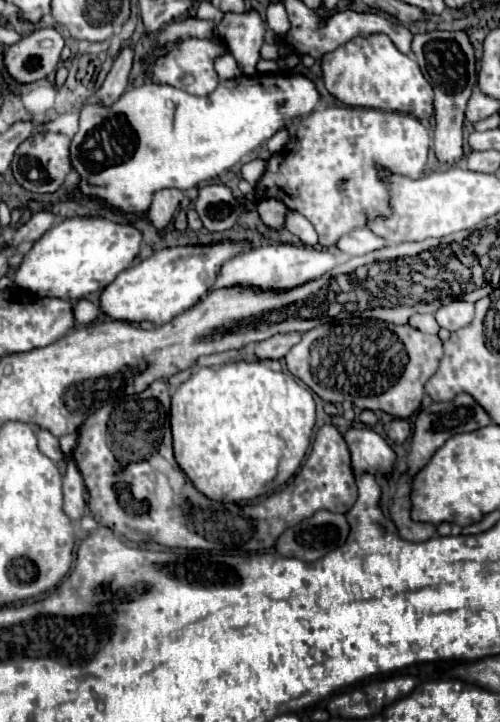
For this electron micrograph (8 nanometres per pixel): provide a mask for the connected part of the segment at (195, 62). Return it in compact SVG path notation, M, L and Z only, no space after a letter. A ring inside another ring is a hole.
M190 37L186 41L180 41L180 45L176 43L174 47L170 47L166 55L158 57L146 69L146 77L152 83L172 85L172 87L178 87L178 89L182 89L186 93L192 93L192 95L208 95L218 85L218 75L216 75L216 69L214 69L214 61L218 57L222 57L224 53L226 53L226 49L224 49L222 41L216 39L216 37L212 37L212 39Z

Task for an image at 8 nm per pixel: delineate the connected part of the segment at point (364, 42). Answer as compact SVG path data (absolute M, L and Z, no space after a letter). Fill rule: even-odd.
M386 35L354 37L326 53L322 57L322 77L326 89L344 105L410 113L418 119L434 115L432 85L424 79L418 63L410 55L400 53Z

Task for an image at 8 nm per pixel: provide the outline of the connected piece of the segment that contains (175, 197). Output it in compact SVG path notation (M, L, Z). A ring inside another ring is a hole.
M162 189L160 193L156 193L152 201L152 209L148 209L148 217L152 225L156 225L158 229L164 229L170 223L174 211L178 209L182 197L184 193L180 189Z

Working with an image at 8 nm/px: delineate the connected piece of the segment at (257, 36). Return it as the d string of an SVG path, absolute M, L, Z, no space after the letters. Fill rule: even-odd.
M252 9L244 15L226 13L218 25L218 33L244 75L254 75L260 61L260 45L264 43L264 23L258 11Z

